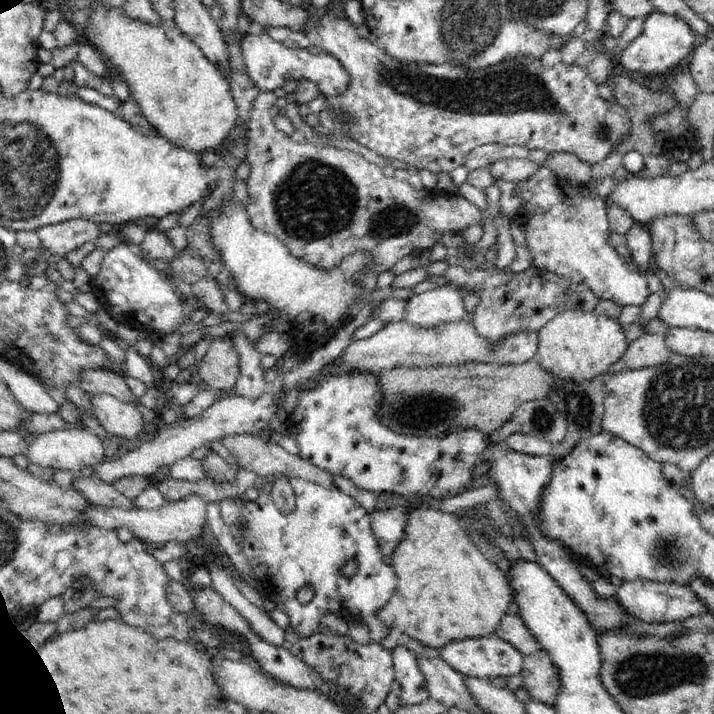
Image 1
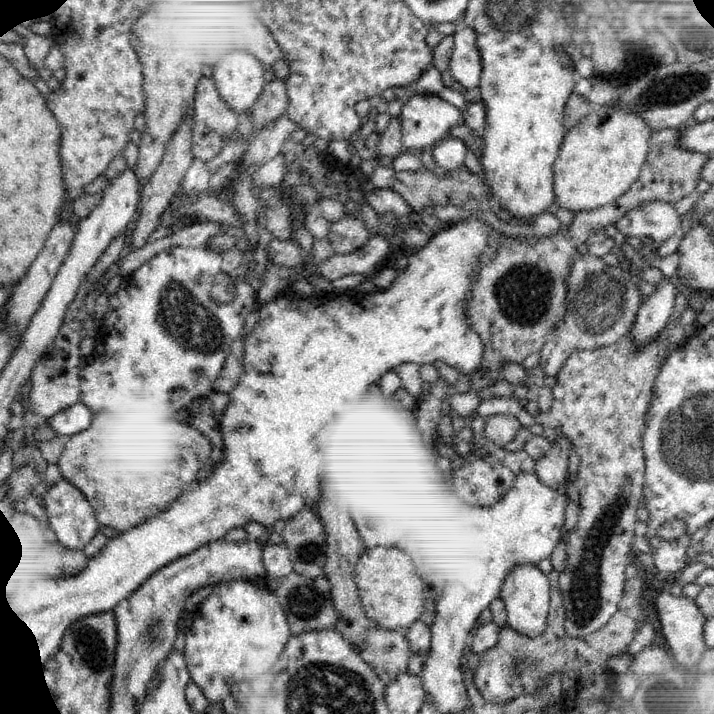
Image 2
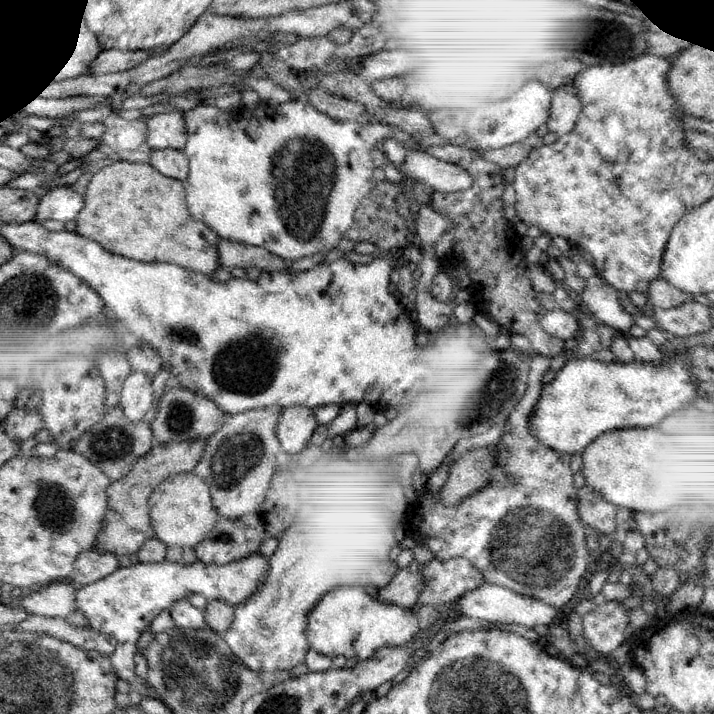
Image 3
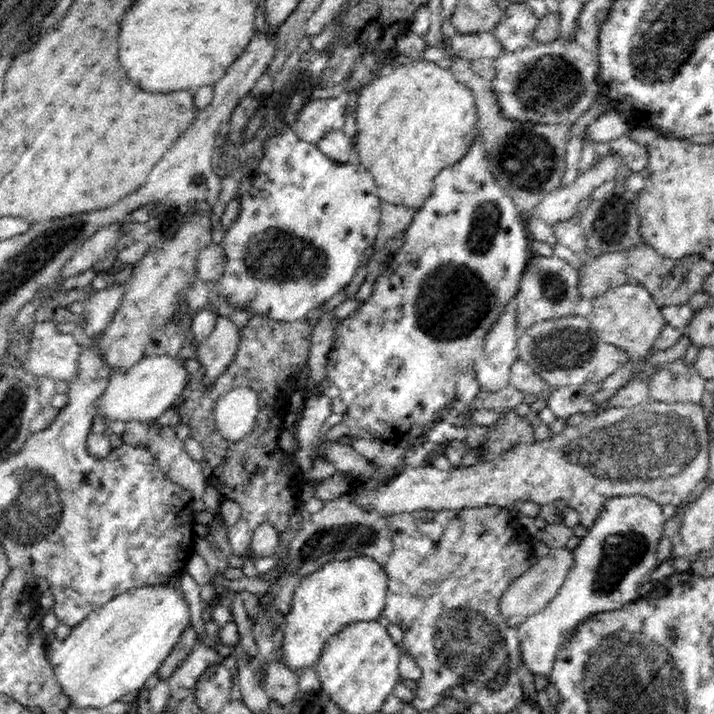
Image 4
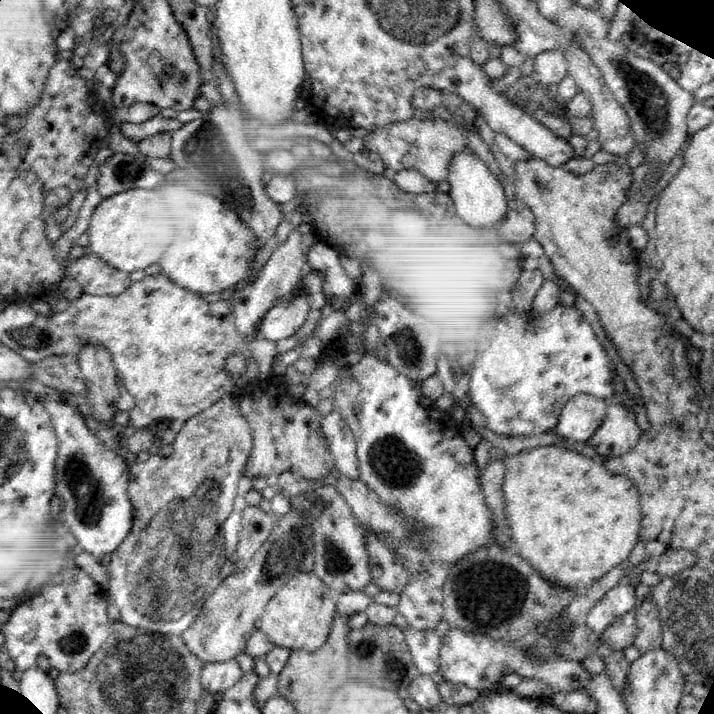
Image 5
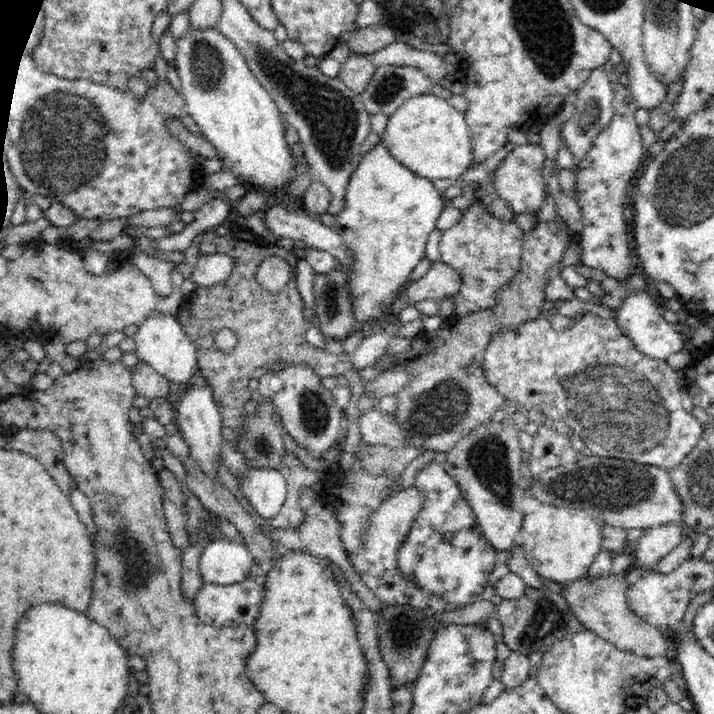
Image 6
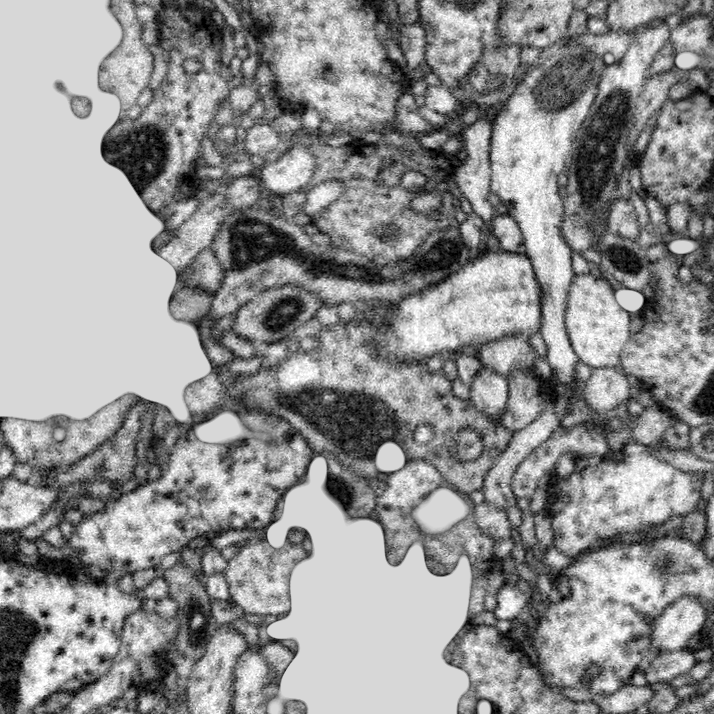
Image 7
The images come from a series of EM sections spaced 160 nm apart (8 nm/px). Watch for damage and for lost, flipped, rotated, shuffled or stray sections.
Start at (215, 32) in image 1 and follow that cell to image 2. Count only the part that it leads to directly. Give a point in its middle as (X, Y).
(710, 136)

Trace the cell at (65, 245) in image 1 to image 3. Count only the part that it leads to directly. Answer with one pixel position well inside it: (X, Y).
(691, 319)

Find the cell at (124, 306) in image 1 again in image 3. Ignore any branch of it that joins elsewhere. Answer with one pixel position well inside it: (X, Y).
(600, 298)

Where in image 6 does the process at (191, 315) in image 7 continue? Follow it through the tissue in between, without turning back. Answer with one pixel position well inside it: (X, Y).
(266, 488)

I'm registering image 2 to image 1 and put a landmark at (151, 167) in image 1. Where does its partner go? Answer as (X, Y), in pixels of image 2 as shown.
(531, 132)

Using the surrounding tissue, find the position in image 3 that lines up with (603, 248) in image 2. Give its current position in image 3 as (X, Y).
(576, 519)

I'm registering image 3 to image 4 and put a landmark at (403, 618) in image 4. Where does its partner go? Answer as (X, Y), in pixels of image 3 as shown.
(551, 481)

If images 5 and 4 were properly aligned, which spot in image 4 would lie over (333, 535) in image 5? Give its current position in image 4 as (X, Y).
(543, 324)

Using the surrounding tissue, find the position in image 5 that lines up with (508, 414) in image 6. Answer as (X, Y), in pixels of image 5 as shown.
(261, 481)

